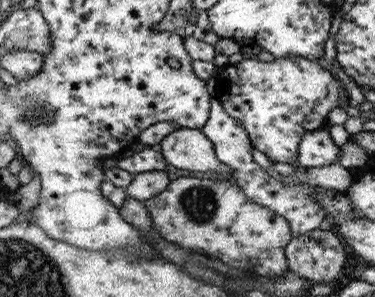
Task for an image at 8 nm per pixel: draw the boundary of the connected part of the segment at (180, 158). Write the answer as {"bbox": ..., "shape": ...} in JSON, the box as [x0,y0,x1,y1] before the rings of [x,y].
{"bbox":[161,128,233,173],"shape":[[[176,128],[161,141],[161,154],[170,165],[188,171],[232,173],[233,168],[222,165],[214,145],[199,129]]]}

